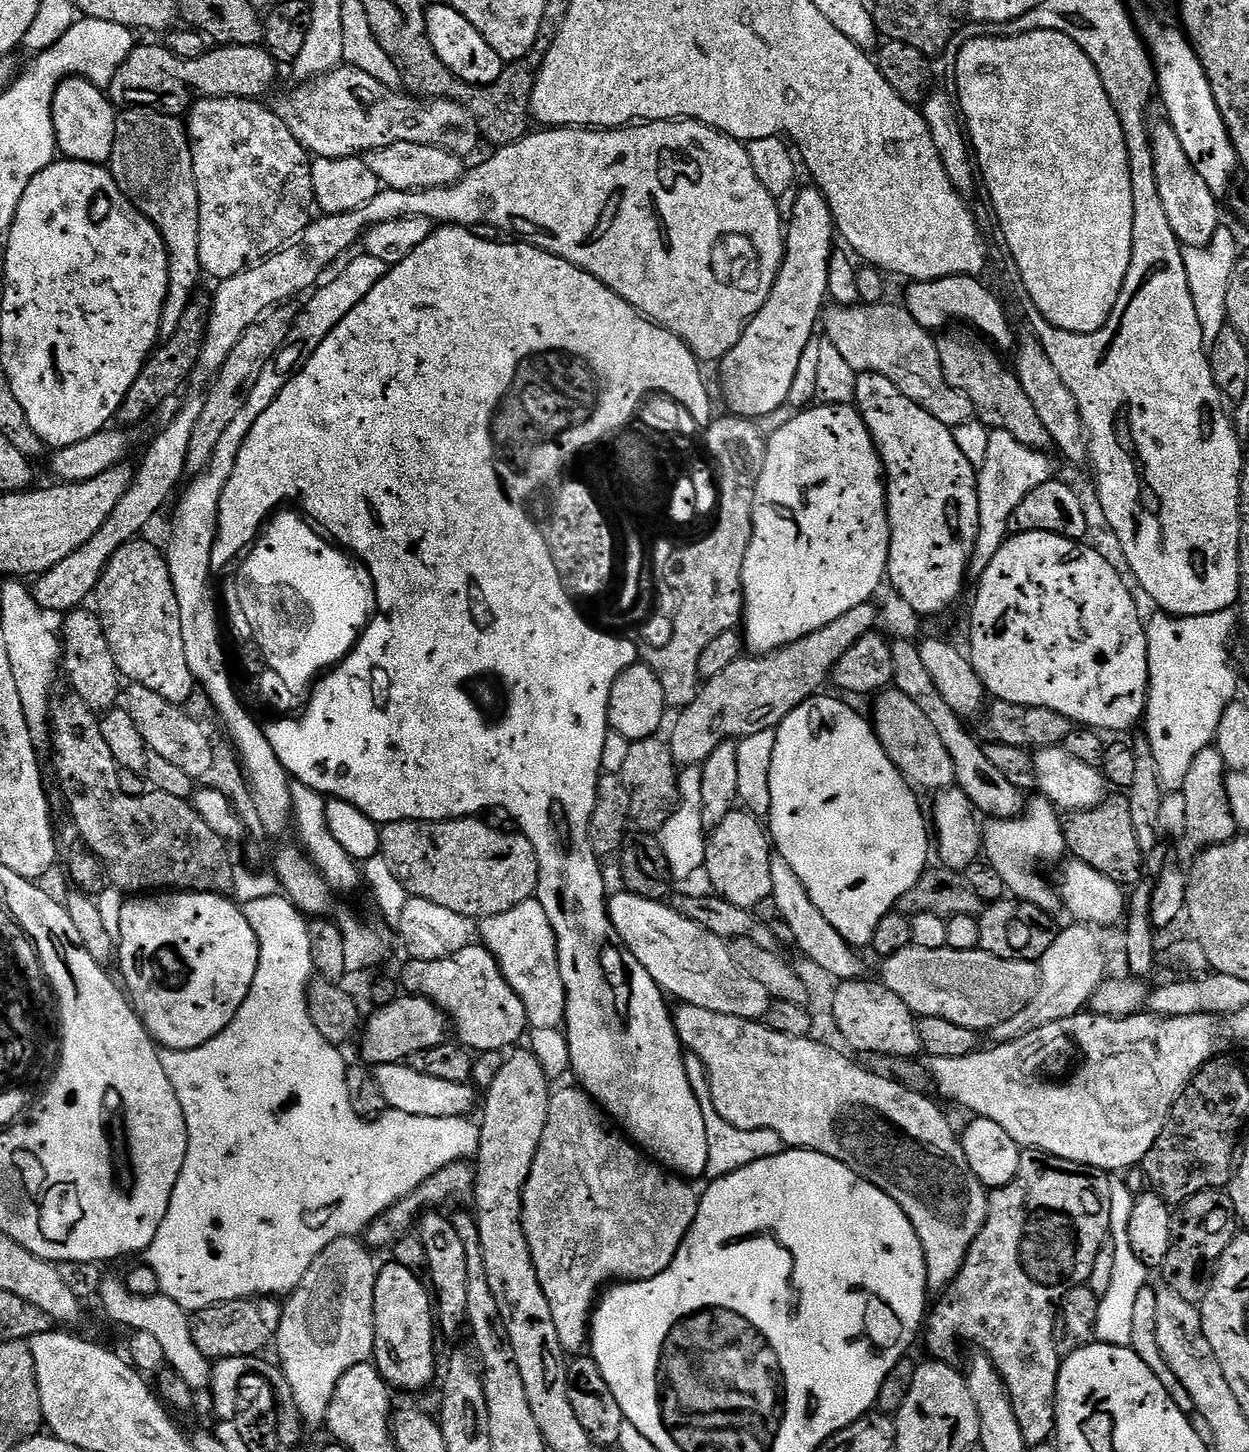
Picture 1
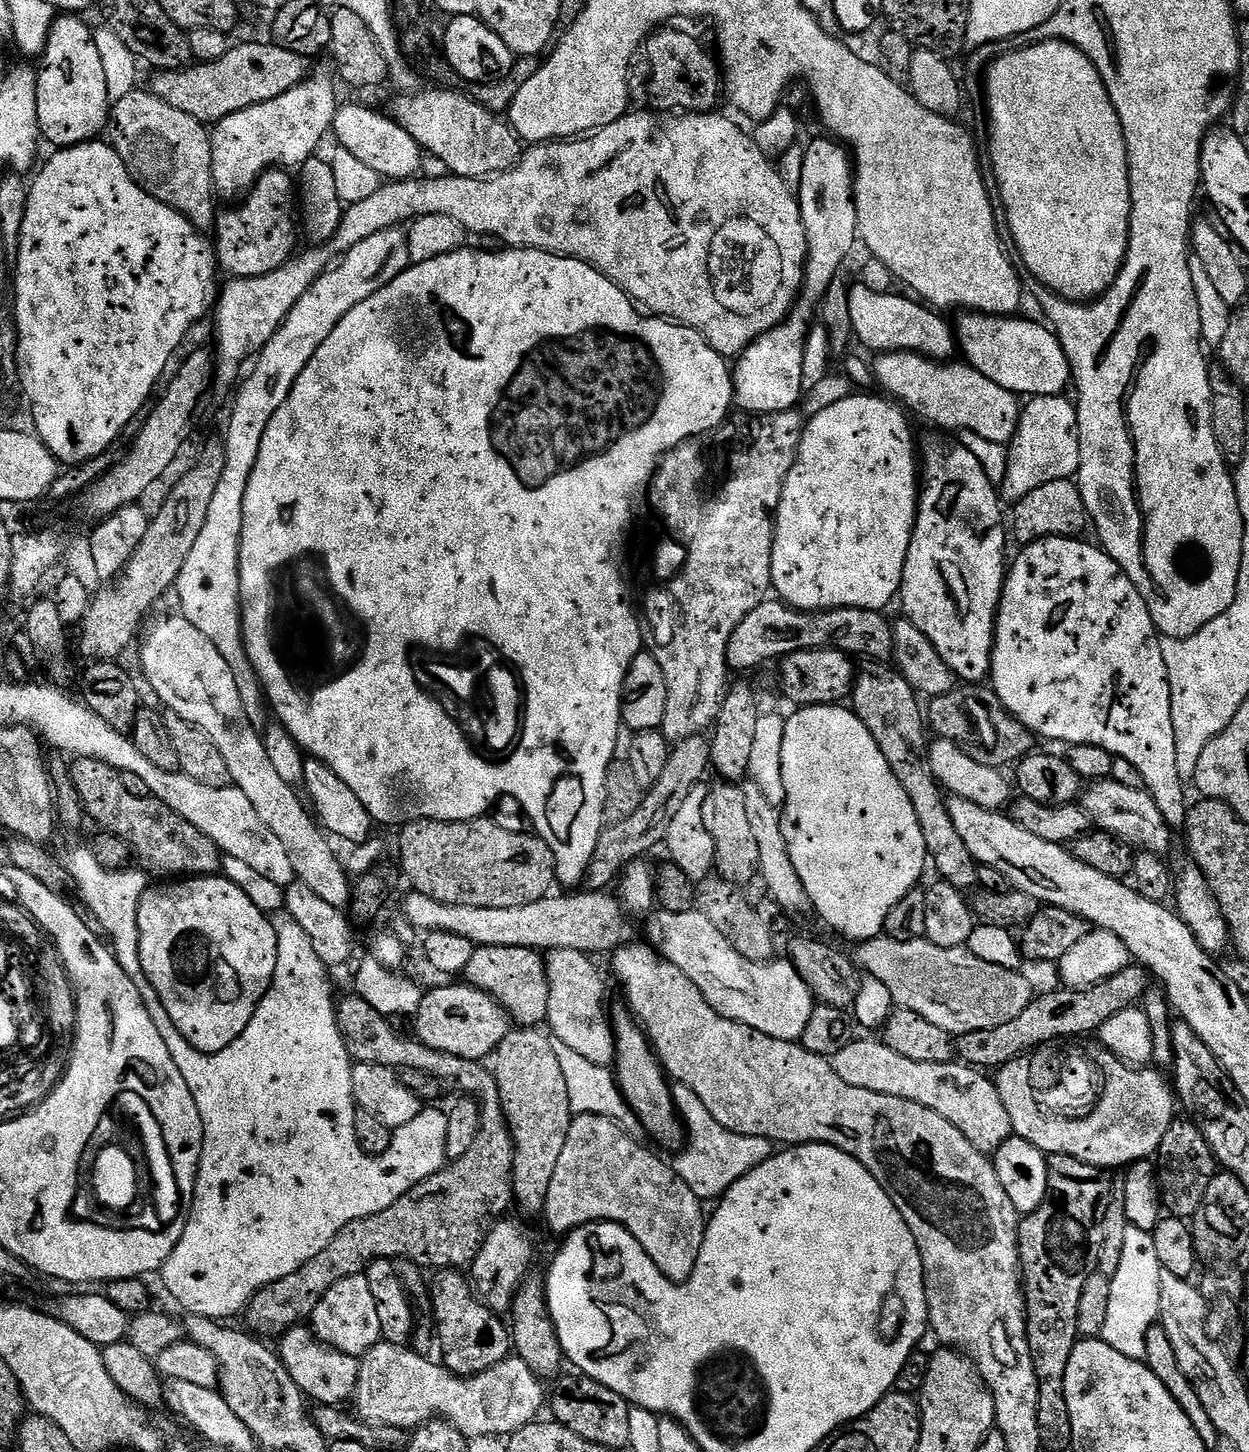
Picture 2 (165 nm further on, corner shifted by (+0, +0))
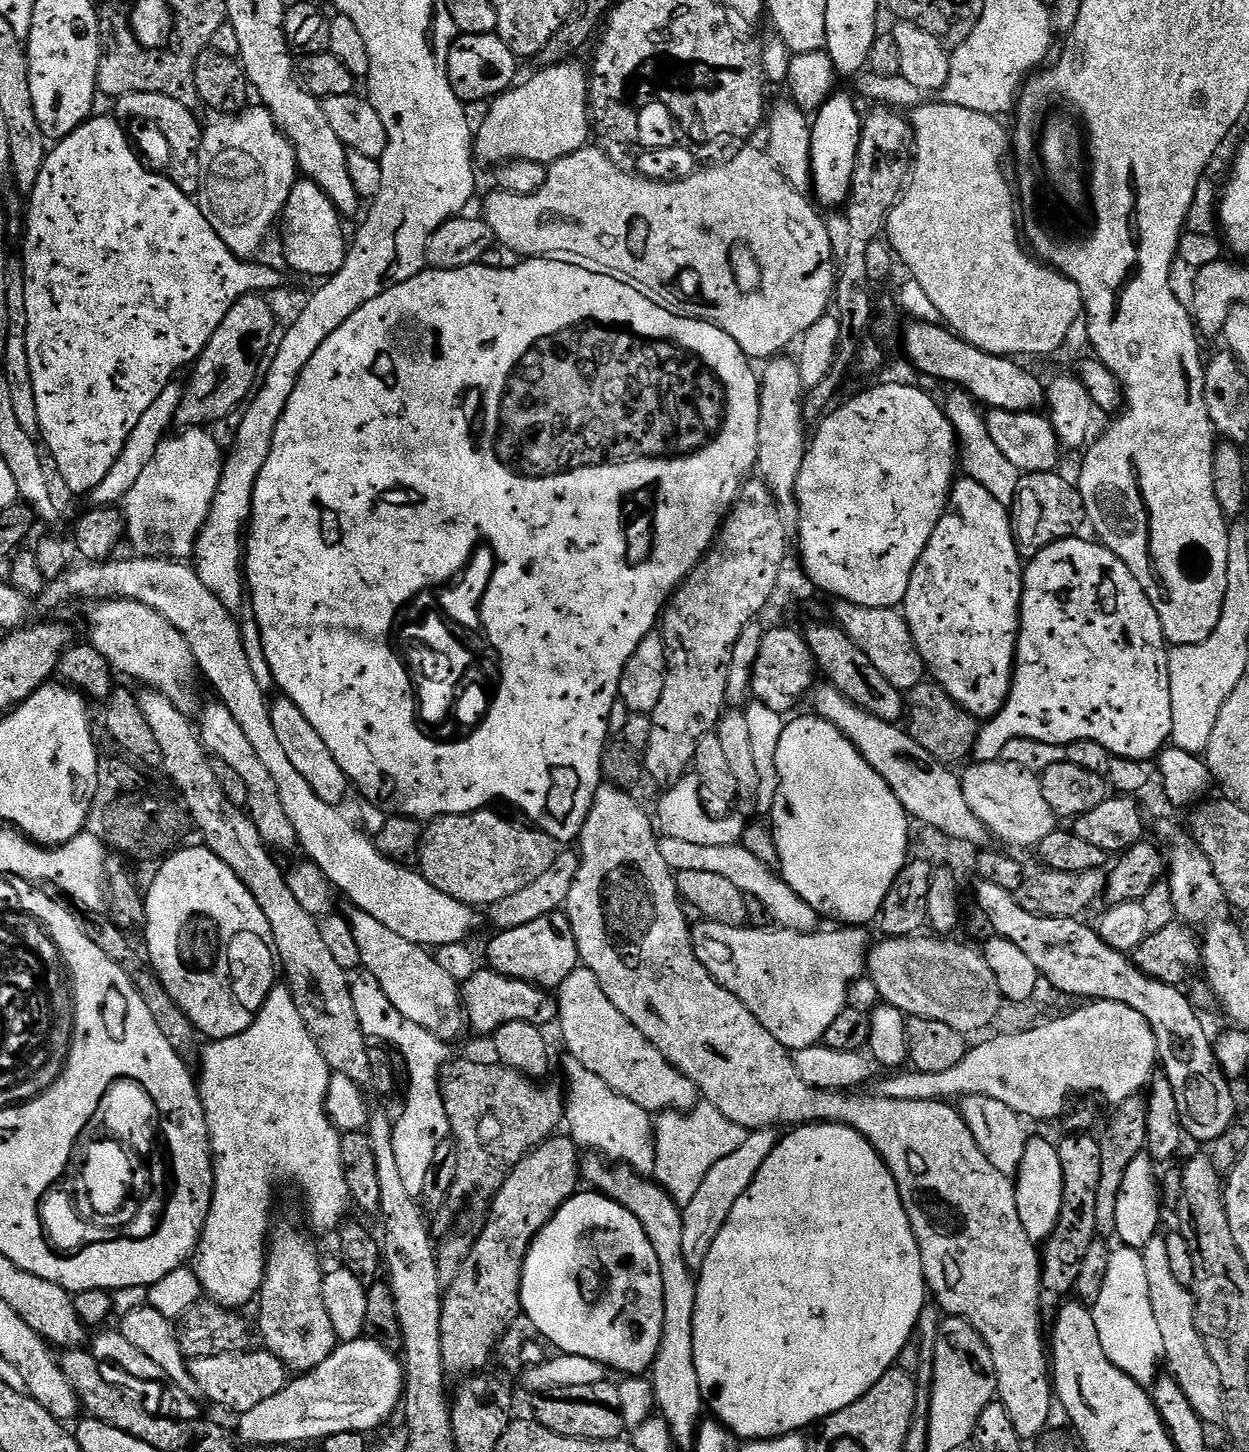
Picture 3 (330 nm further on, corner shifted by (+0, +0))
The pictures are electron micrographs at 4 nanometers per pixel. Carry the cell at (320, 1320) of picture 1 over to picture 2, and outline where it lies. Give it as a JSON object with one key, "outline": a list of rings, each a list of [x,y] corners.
{"outline":[[[367,1275],[342,1278],[342,1282],[338,1282],[335,1288],[326,1290],[324,1298],[311,1314],[310,1331],[319,1343],[357,1358],[363,1357],[365,1352],[381,1343],[378,1310],[374,1310],[374,1298],[370,1294]]]}

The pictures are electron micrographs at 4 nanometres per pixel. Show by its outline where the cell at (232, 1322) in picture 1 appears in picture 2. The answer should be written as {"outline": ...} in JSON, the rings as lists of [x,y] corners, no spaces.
{"outline":[[[357,994],[346,997],[341,1004],[339,1001],[335,1005],[335,1016],[337,1030],[341,1038],[345,1040],[345,1048],[355,1063],[381,1064],[393,1070],[404,1066],[414,1067],[417,1070],[428,1072],[436,1082],[442,1079],[449,1080],[457,1088],[457,1093],[472,1097],[479,1105],[478,1134],[474,1138],[474,1146],[470,1146],[470,1150],[466,1150],[462,1158],[445,1163],[439,1172],[418,1182],[410,1191],[402,1194],[402,1198],[398,1198],[394,1206],[386,1206],[386,1210],[378,1214],[350,1222],[328,1243],[326,1250],[322,1250],[322,1254],[314,1254],[314,1258],[310,1258],[306,1266],[294,1270],[294,1274],[286,1274],[286,1278],[278,1278],[278,1282],[270,1282],[264,1288],[257,1290],[252,1295],[251,1302],[246,1306],[246,1317],[248,1316],[246,1328],[249,1333],[260,1338],[279,1337],[299,1322],[307,1321],[318,1306],[318,1302],[324,1298],[326,1290],[335,1288],[338,1282],[342,1282],[342,1278],[361,1275],[373,1260],[395,1261],[396,1256],[401,1256],[404,1260],[413,1260],[420,1268],[432,1268],[431,1270],[460,1270],[471,1265],[488,1229],[492,1227],[498,1214],[507,1213],[504,1211],[507,1210],[508,1203],[511,1205],[514,1200],[512,1195],[512,1135],[508,1129],[508,1120],[500,1105],[495,1075],[489,1069],[487,1072],[481,1061],[467,1060],[461,1056],[446,1054],[442,1050],[430,1050],[420,1040],[411,1035],[406,1036],[407,1034],[403,1031],[396,1031],[388,1021],[388,1017],[379,1013]]]}

